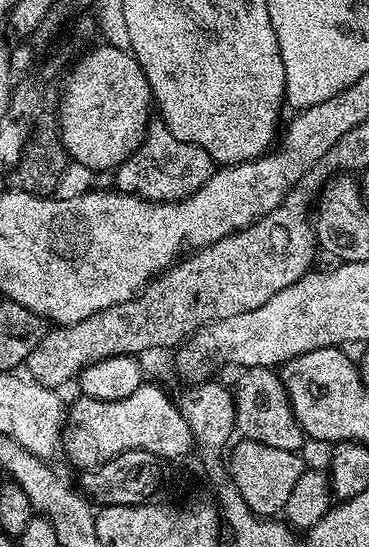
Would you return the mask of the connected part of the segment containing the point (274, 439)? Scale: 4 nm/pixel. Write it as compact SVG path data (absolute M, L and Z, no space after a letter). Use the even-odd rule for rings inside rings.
M246 368L240 374L237 388L232 389L236 431L241 432L244 439L254 440L263 446L300 453L301 443L306 443L307 437L291 410L291 402L280 375L271 368Z

